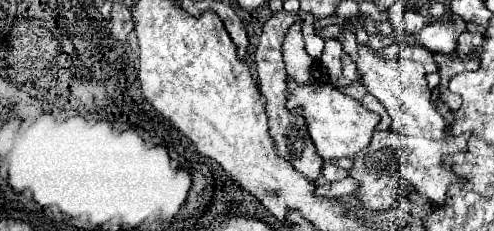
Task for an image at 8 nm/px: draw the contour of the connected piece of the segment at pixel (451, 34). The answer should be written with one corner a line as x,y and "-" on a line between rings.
458,17
454,23
434,23
416,33
416,39
432,53
452,53
458,45
458,37
466,31
464,21

